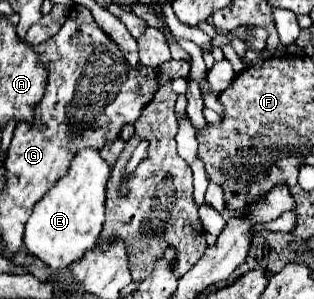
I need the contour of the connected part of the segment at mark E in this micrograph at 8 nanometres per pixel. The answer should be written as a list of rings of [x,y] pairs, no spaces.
[[[81,150],[67,172],[33,208],[33,214],[25,222],[23,244],[27,254],[39,258],[53,270],[67,268],[79,262],[89,250],[95,248],[95,240],[103,228],[105,220],[105,184],[109,180],[111,168],[99,156],[97,150]]]

